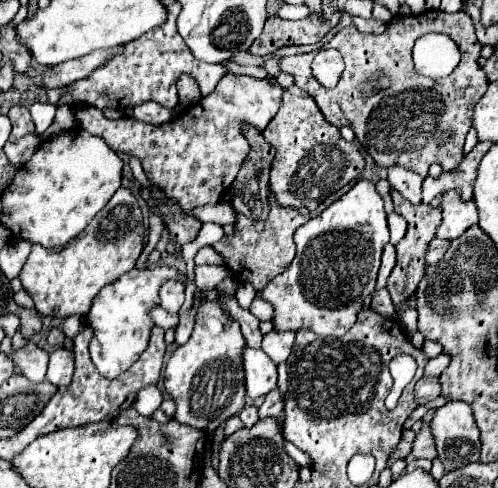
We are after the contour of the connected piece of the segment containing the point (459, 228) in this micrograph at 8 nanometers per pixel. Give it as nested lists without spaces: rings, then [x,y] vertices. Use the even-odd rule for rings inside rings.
[[[447,192],[445,196],[447,204],[441,204],[443,210],[443,222],[437,230],[437,238],[447,238],[447,240],[455,240],[457,236],[461,236],[467,228],[471,228],[473,224],[477,224],[477,212],[475,212],[475,202],[469,200],[467,204],[463,204],[459,200],[459,196],[455,196],[455,192]]]

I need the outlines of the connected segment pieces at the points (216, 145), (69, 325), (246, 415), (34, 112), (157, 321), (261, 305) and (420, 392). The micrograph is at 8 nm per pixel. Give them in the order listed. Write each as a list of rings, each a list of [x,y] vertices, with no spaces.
[[[227,74],[215,92],[189,106],[187,112],[171,120],[171,124],[153,126],[129,116],[110,120],[97,108],[79,108],[75,116],[81,128],[95,136],[103,136],[111,150],[139,158],[149,182],[175,200],[183,212],[189,212],[197,206],[217,204],[225,194],[251,150],[243,136],[243,126],[265,128],[279,110],[281,94],[283,88],[267,80]]]
[[[71,316],[71,318],[67,318],[67,320],[63,322],[63,326],[61,326],[63,334],[69,336],[69,338],[73,338],[81,328],[83,328],[83,318],[81,318],[81,316]]]
[[[255,406],[243,408],[243,412],[239,414],[239,418],[241,418],[241,422],[243,422],[245,428],[251,428],[251,426],[259,420],[259,418],[257,418],[257,408],[255,408]]]
[[[39,102],[39,104],[33,104],[29,110],[31,110],[31,116],[33,116],[36,134],[41,135],[53,124],[53,118],[55,118],[55,106],[53,104]]]
[[[161,305],[152,308],[150,316],[154,324],[163,328],[165,331],[177,327],[179,324],[179,318],[172,318],[173,316],[164,310]]]
[[[259,298],[253,300],[249,312],[253,316],[257,316],[257,320],[273,320],[273,306],[269,302],[265,302],[265,300],[259,300]]]
[[[421,376],[419,382],[415,384],[415,400],[417,400],[417,404],[427,404],[427,402],[435,400],[439,394],[441,394],[441,384],[439,384],[437,376],[433,376],[433,378]]]

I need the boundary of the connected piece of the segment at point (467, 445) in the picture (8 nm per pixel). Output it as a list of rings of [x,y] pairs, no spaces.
[[[451,400],[445,406],[437,408],[437,412],[433,414],[431,422],[429,422],[433,440],[435,440],[435,448],[437,448],[437,456],[445,466],[445,472],[463,468],[465,464],[477,462],[479,460],[479,450],[481,450],[481,442],[479,442],[479,430],[475,428],[475,420],[473,420],[473,412],[471,406],[461,402],[461,400]]]

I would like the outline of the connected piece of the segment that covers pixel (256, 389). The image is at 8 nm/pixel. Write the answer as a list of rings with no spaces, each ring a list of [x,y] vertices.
[[[245,348],[243,366],[245,366],[247,396],[251,400],[263,398],[277,388],[277,366],[275,362],[269,360],[269,356],[263,350]]]

